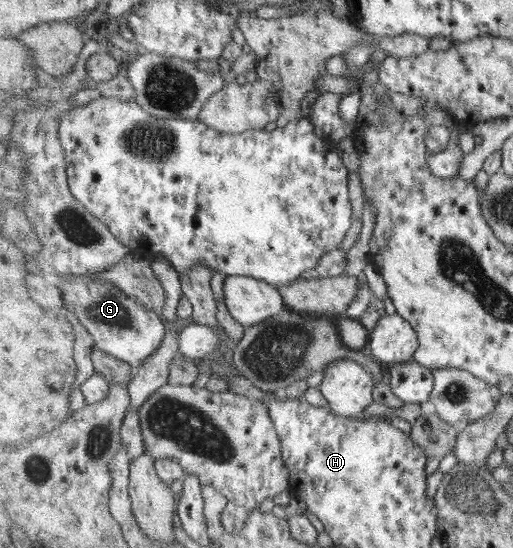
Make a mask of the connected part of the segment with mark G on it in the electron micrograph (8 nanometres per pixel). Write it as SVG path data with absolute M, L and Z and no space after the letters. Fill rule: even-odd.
M94 274L69 278L68 283L57 282L62 287L65 310L72 312L92 335L95 349L105 351L138 369L154 355L154 351L162 347L167 334L160 319L162 314L148 311L122 289L114 287L112 281L108 283L106 279L96 279Z

